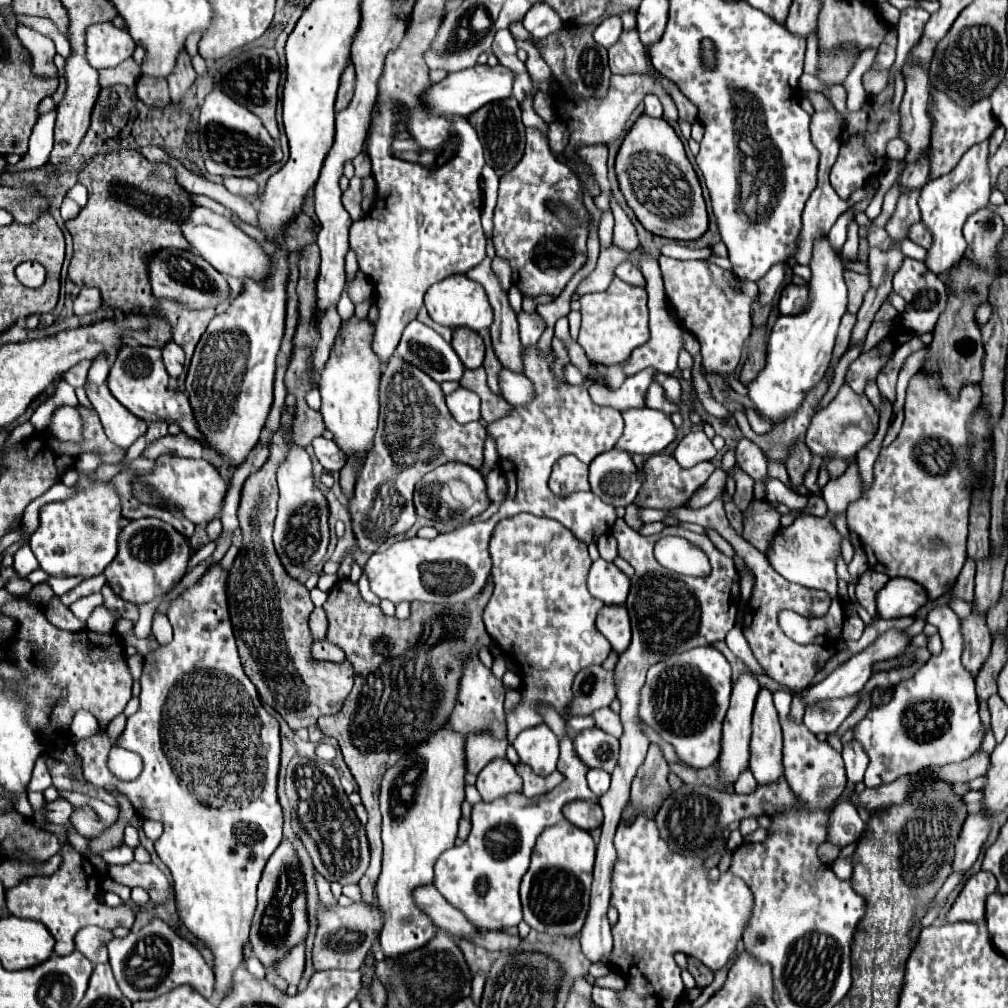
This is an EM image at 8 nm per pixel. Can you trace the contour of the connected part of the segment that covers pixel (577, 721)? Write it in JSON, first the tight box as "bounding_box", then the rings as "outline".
{"bounding_box":[568,715,594,733],"outline":[[[586,715],[586,717],[570,717],[568,719],[568,729],[572,733],[580,733],[582,729],[588,729],[592,725],[594,725],[594,719],[590,715]]]}

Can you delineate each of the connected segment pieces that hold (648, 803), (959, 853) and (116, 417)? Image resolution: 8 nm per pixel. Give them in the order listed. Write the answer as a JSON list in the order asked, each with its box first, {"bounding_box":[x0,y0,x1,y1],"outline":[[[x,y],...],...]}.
[{"bounding_box":[630,745,672,817],"outline":[[[650,745],[646,761],[634,777],[630,795],[630,805],[636,811],[642,811],[644,817],[652,817],[660,803],[670,795],[672,789],[668,785],[668,773],[668,763],[662,757],[660,749],[656,745]]]},{"bounding_box":[952,815,990,873],"outline":[[[968,815],[962,825],[960,837],[954,845],[954,861],[952,873],[968,871],[980,855],[982,843],[986,841],[990,831],[990,819],[982,819],[982,815]]]},{"bounding_box":[88,385,146,449],"outline":[[[106,385],[90,387],[88,399],[94,405],[108,439],[120,449],[128,449],[140,435],[146,433],[146,423],[122,407]]]}]

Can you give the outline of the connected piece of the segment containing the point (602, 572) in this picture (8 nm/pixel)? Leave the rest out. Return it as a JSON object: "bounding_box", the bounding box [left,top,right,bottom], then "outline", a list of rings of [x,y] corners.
{"bounding_box":[588,559,630,605],"outline":[[[604,559],[592,563],[588,573],[588,591],[606,605],[622,605],[626,601],[630,579]]]}

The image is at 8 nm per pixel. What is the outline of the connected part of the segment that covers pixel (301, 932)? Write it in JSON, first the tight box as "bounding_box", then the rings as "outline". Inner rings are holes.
{"bounding_box":[250,839,308,969],"outline":[[[284,839],[280,847],[268,859],[262,879],[258,883],[258,907],[250,931],[250,947],[254,955],[266,969],[274,969],[294,947],[306,939],[308,917],[306,917],[306,889],[302,873],[298,869],[298,859]]]}

